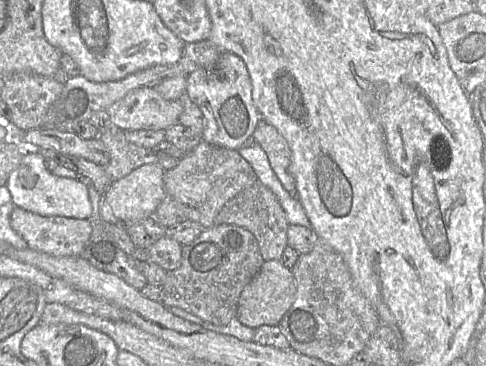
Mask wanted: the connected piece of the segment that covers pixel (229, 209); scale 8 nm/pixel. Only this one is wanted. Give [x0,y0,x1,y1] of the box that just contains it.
[215,181,289,261]

